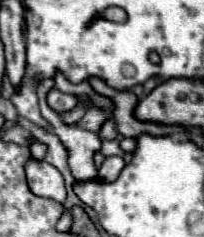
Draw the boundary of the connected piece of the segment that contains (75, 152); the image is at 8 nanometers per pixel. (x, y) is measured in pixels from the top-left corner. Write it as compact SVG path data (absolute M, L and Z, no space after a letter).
M45 79L37 85L39 93L39 108L41 115L46 121L53 125L55 135L61 139L69 153L69 167L75 177L75 181L93 181L97 179L97 169L93 165L93 155L101 149L101 139L97 133L81 129L81 127L71 127L63 125L59 113L53 111L47 103L47 93L54 87L53 79Z

